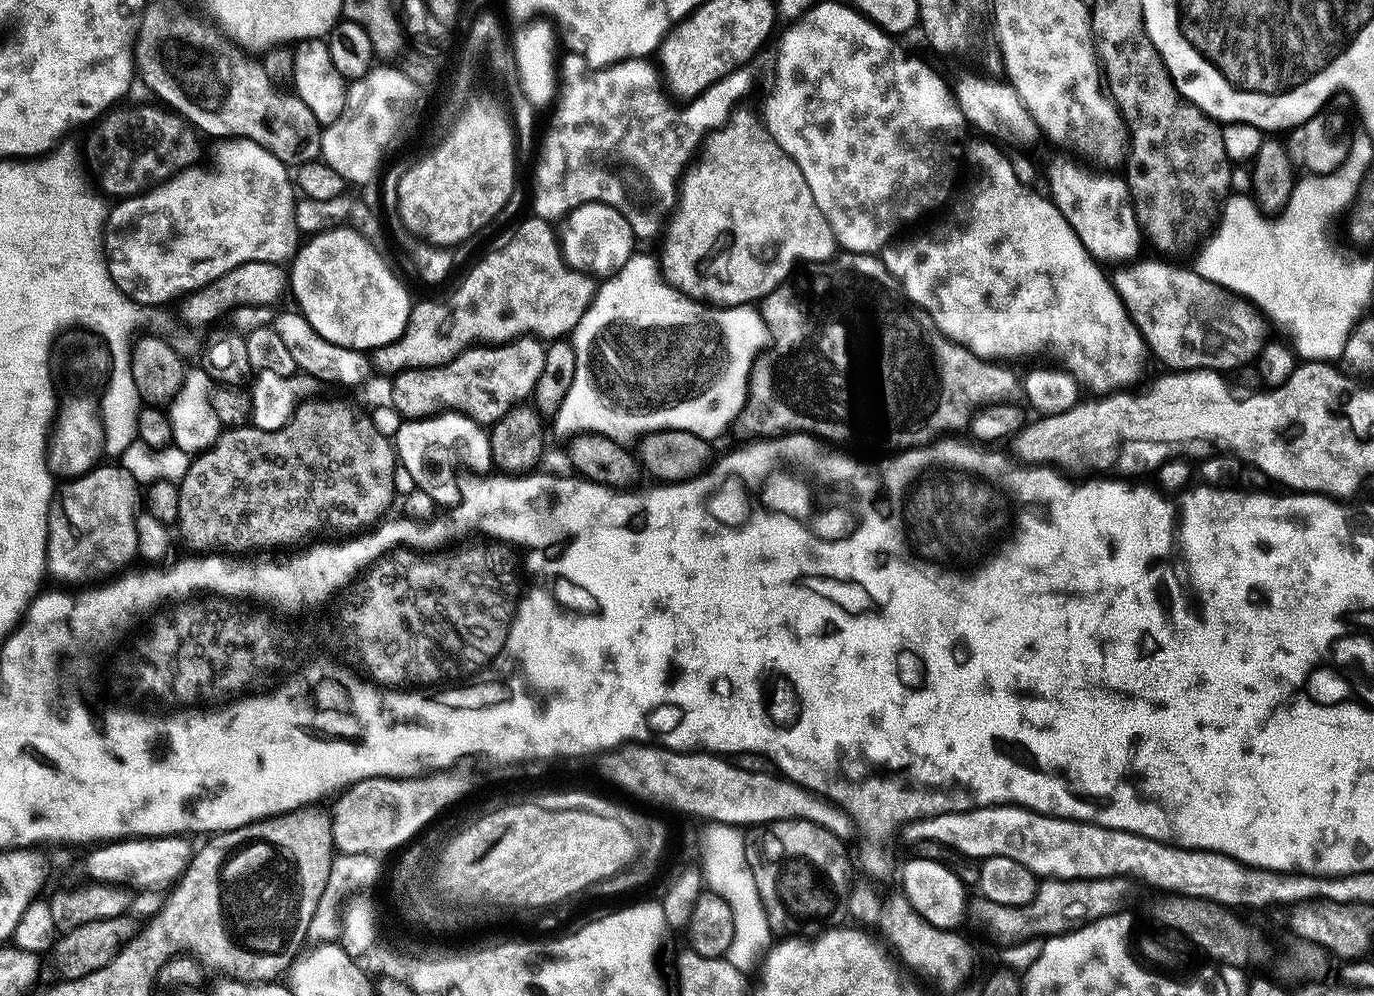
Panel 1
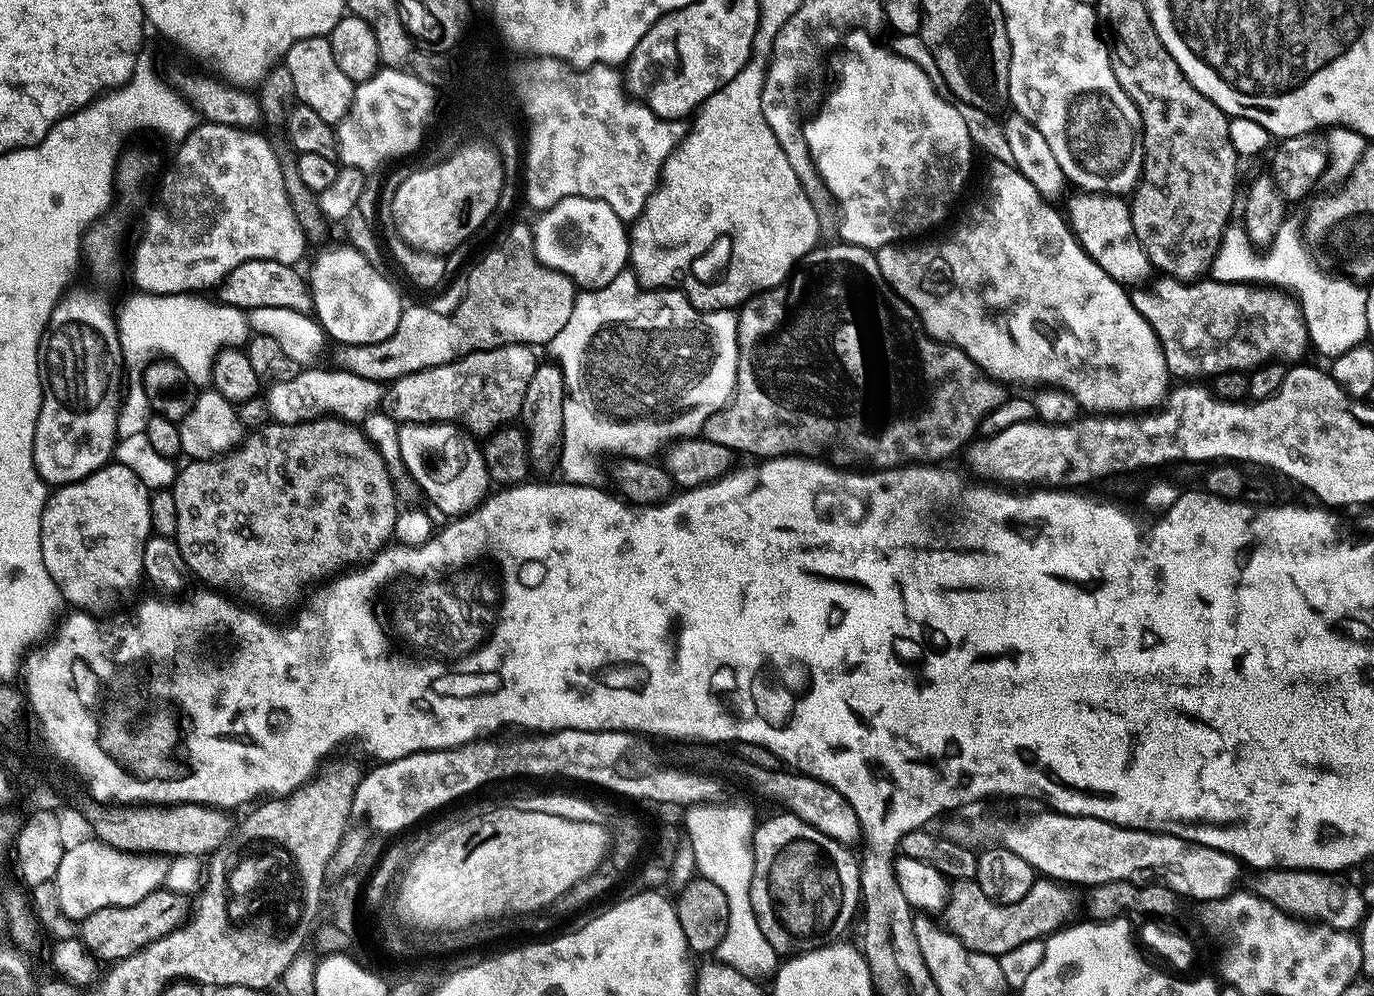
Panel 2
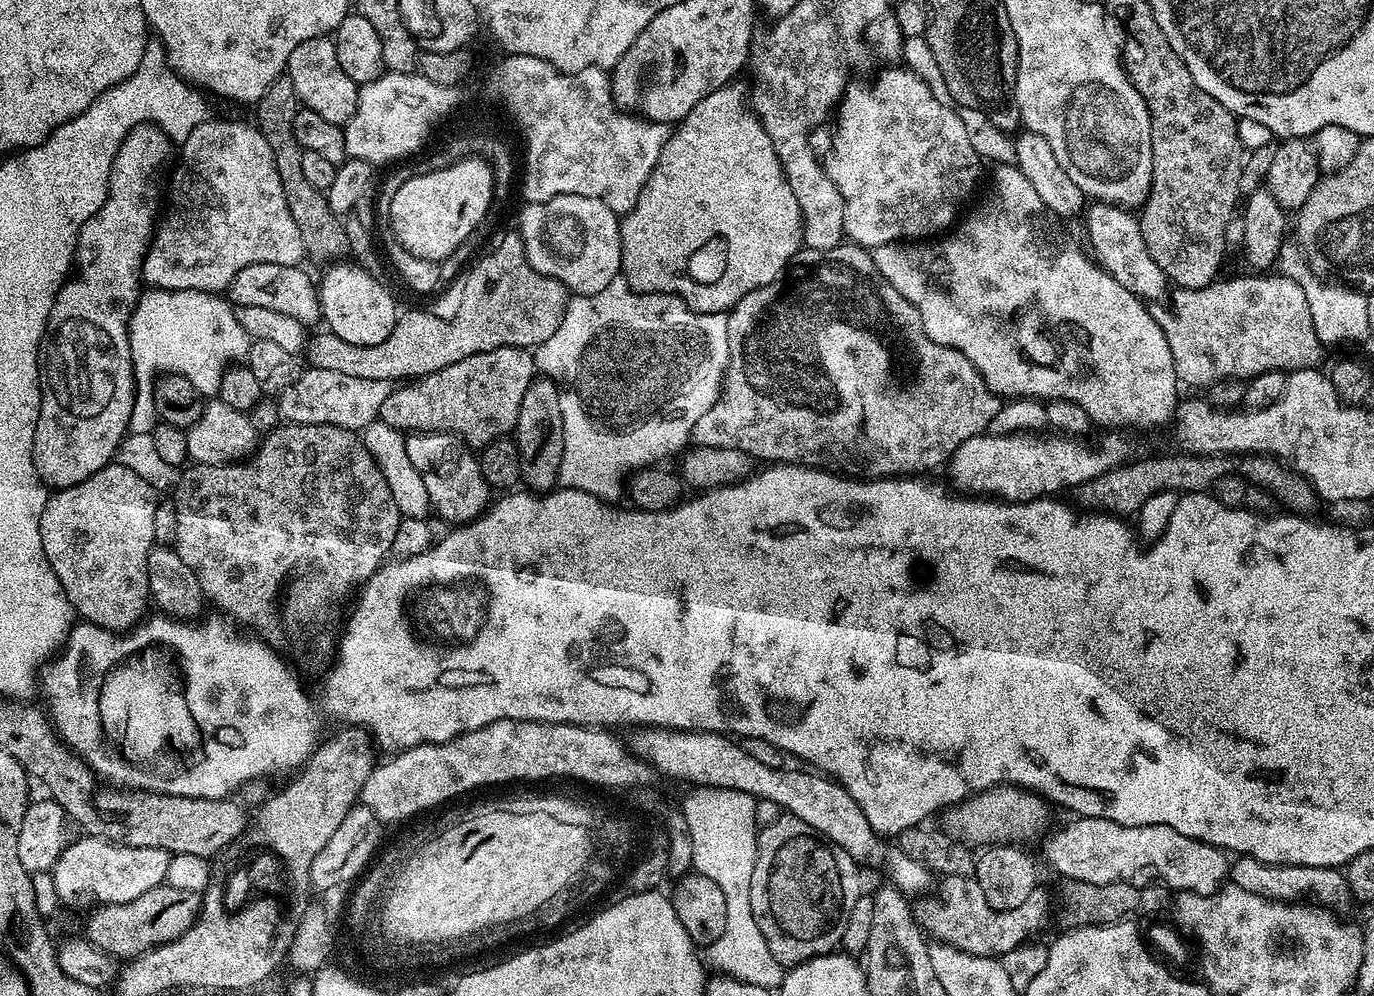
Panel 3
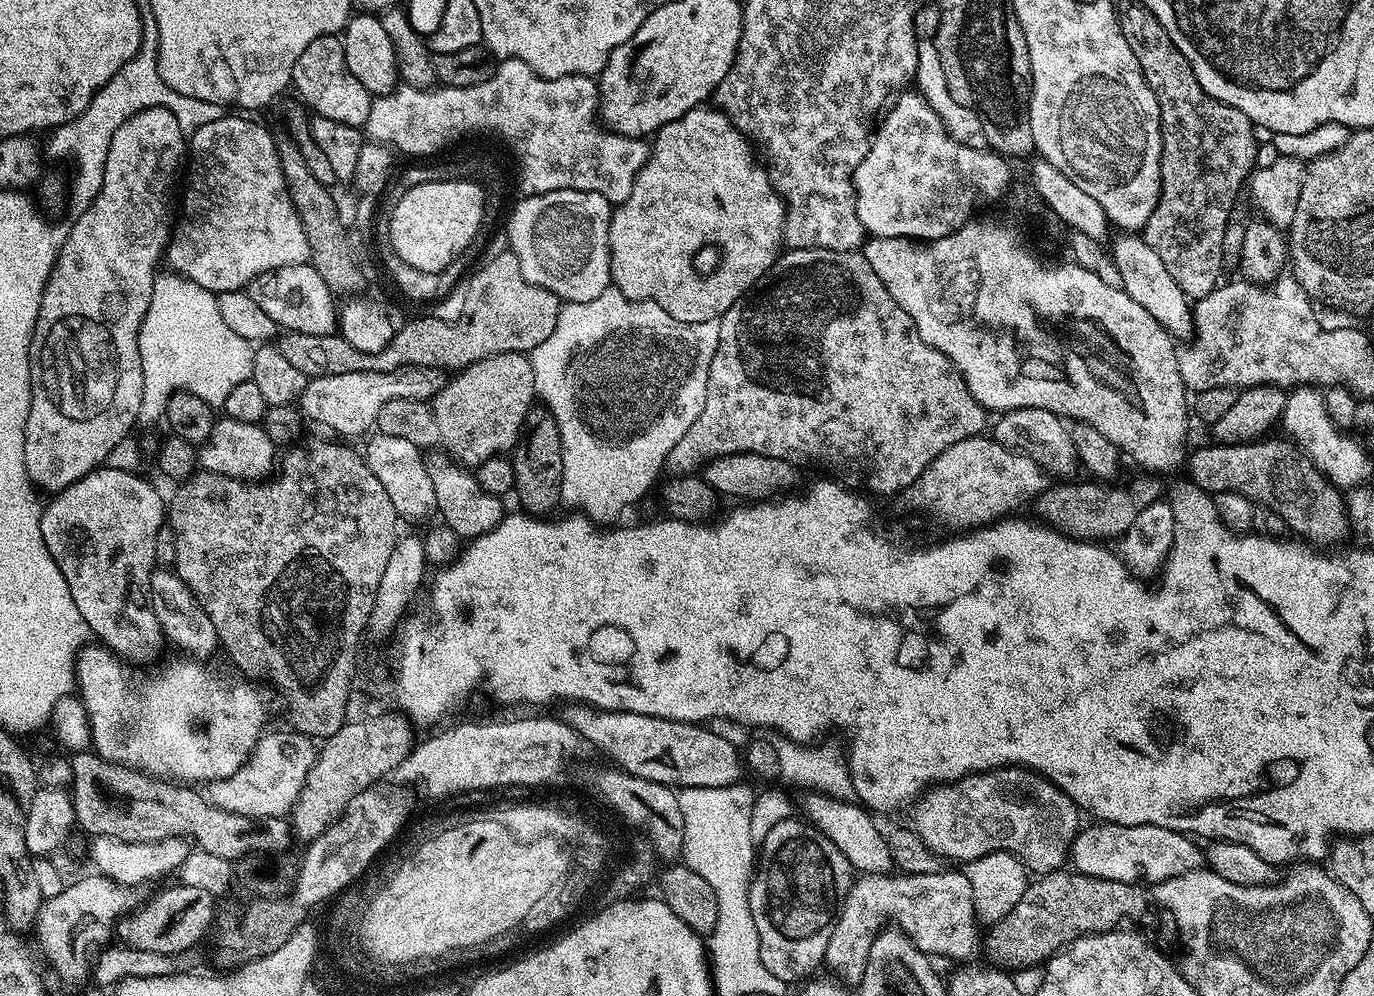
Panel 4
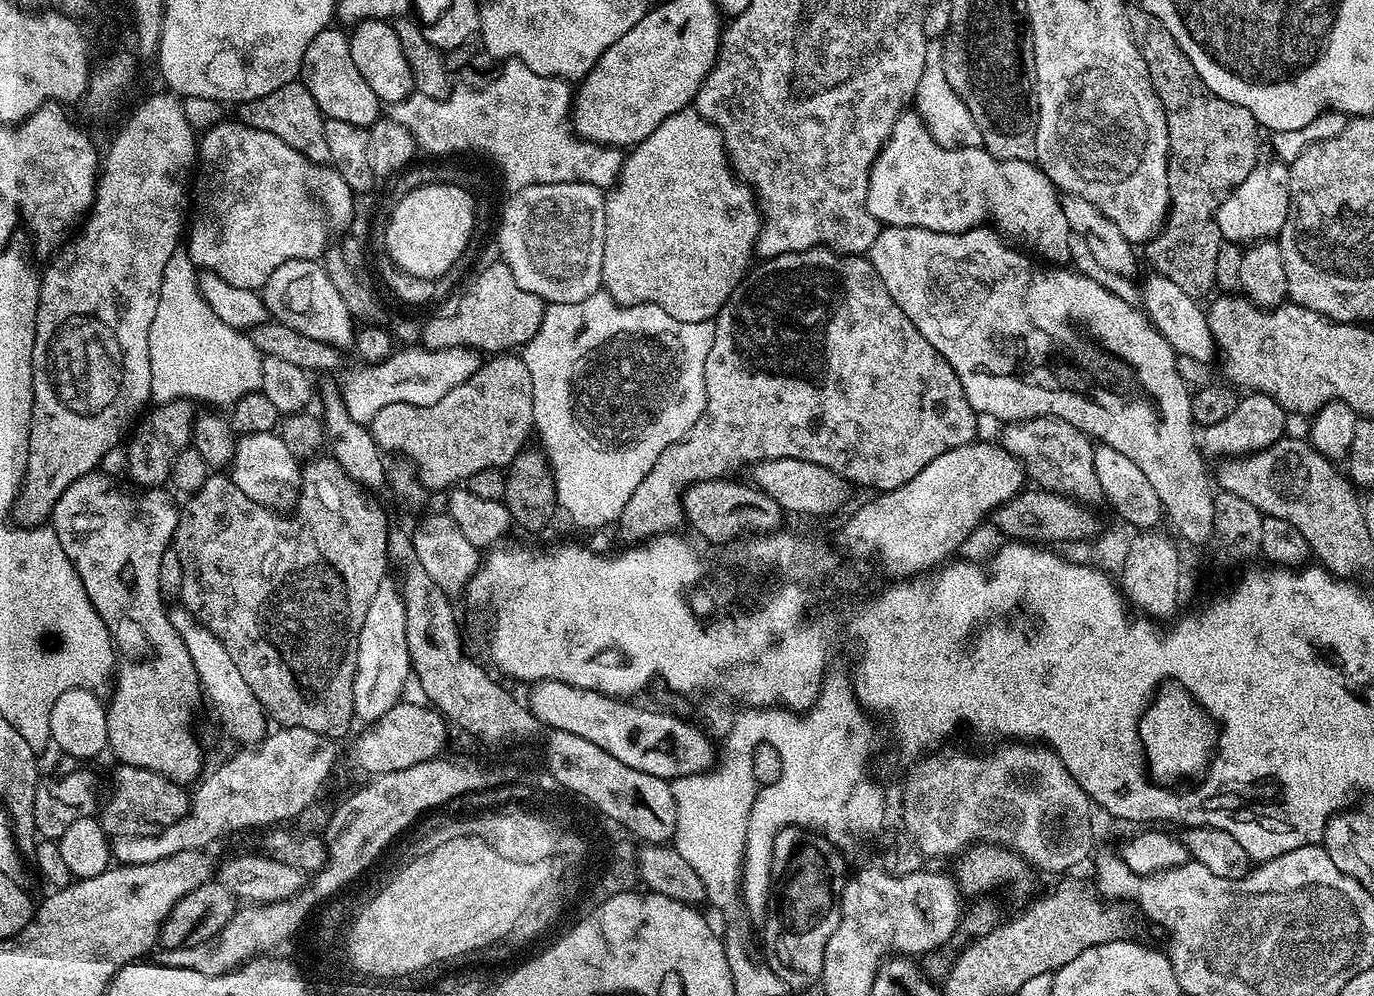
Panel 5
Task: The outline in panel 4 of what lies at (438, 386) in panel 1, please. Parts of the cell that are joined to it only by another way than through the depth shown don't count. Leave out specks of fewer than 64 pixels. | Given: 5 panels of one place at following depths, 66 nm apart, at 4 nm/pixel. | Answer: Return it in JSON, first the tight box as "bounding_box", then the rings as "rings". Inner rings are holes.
{"bounding_box":[375,352,537,470],"rings":[[[522,352],[494,354],[459,369],[453,376],[456,377],[444,383],[428,400],[398,398],[397,401],[386,402],[378,413],[375,427],[386,434],[406,438],[421,450],[439,450],[457,464],[475,470],[487,459],[511,453],[520,443],[524,419],[537,399],[532,361]]]}

